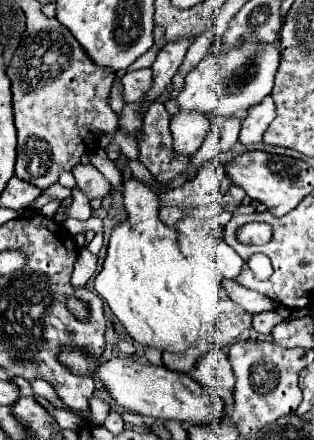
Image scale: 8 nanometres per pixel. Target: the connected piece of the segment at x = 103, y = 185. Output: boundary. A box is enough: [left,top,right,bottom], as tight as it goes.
[73,164,111,200]

